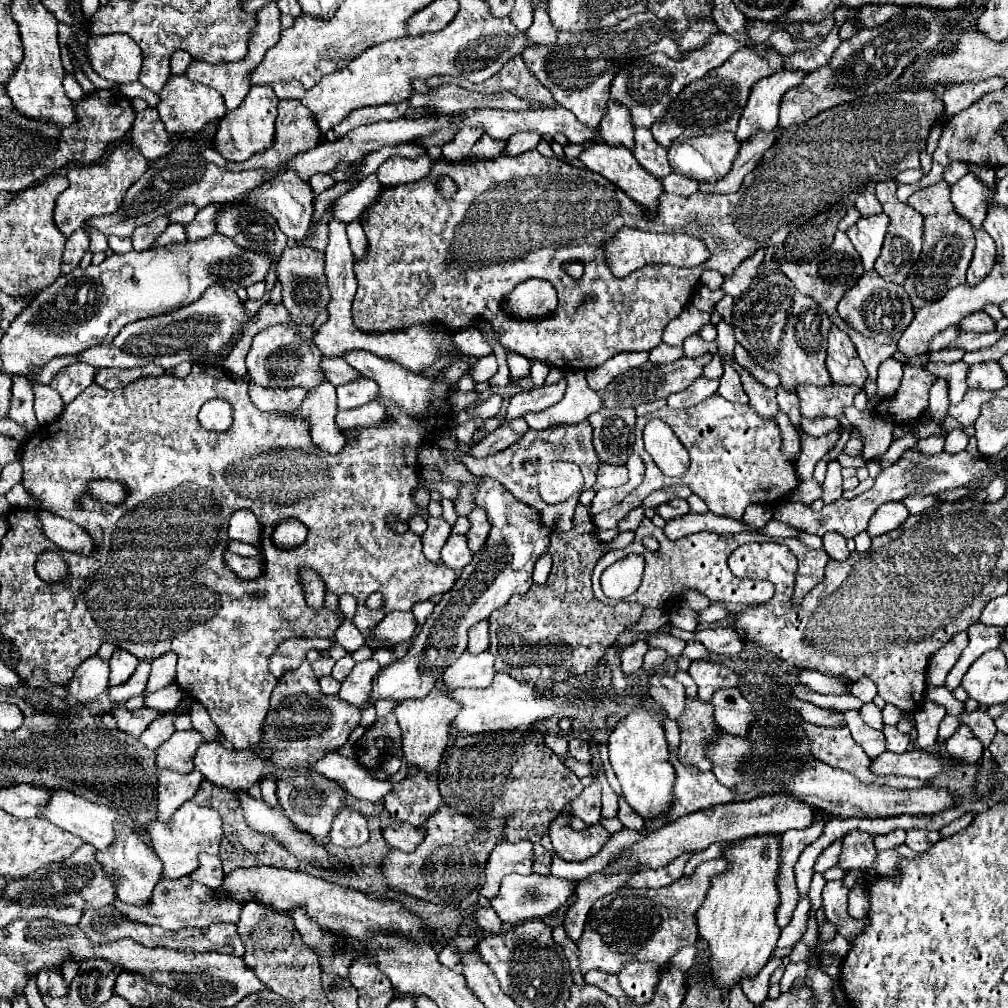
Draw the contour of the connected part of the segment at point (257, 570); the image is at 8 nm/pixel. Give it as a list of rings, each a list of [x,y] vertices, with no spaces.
[[[226,552],[226,564],[236,572],[236,576],[244,578],[244,580],[254,580],[262,574],[262,558],[242,558],[238,554]]]

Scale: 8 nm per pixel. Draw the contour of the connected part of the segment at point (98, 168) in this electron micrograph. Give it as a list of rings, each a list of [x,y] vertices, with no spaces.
[[[118,144],[114,148],[114,152],[108,156],[106,164],[72,168],[68,172],[70,188],[64,190],[56,200],[54,224],[58,226],[60,232],[64,232],[66,238],[70,238],[70,234],[76,230],[88,230],[90,232],[90,252],[106,252],[108,250],[106,236],[102,236],[102,232],[90,228],[88,220],[92,216],[114,214],[120,208],[120,204],[126,196],[126,190],[146,172],[146,168],[148,168],[148,160],[140,154],[140,150],[136,146],[130,146],[130,144]]]

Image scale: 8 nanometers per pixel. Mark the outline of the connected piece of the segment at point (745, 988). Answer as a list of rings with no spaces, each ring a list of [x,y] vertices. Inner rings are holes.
[[[773,958],[758,972],[758,976],[754,976],[752,980],[742,980],[742,984],[740,984],[742,992],[752,1004],[758,1004],[760,1000],[768,998],[770,978],[781,962],[781,959]]]

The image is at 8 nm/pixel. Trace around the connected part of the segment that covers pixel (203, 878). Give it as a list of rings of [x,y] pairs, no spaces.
[[[202,854],[200,856],[200,868],[194,870],[190,874],[190,878],[194,882],[200,882],[208,888],[220,888],[222,880],[224,880],[224,870],[222,870],[222,862],[218,856],[210,856],[210,854]]]

